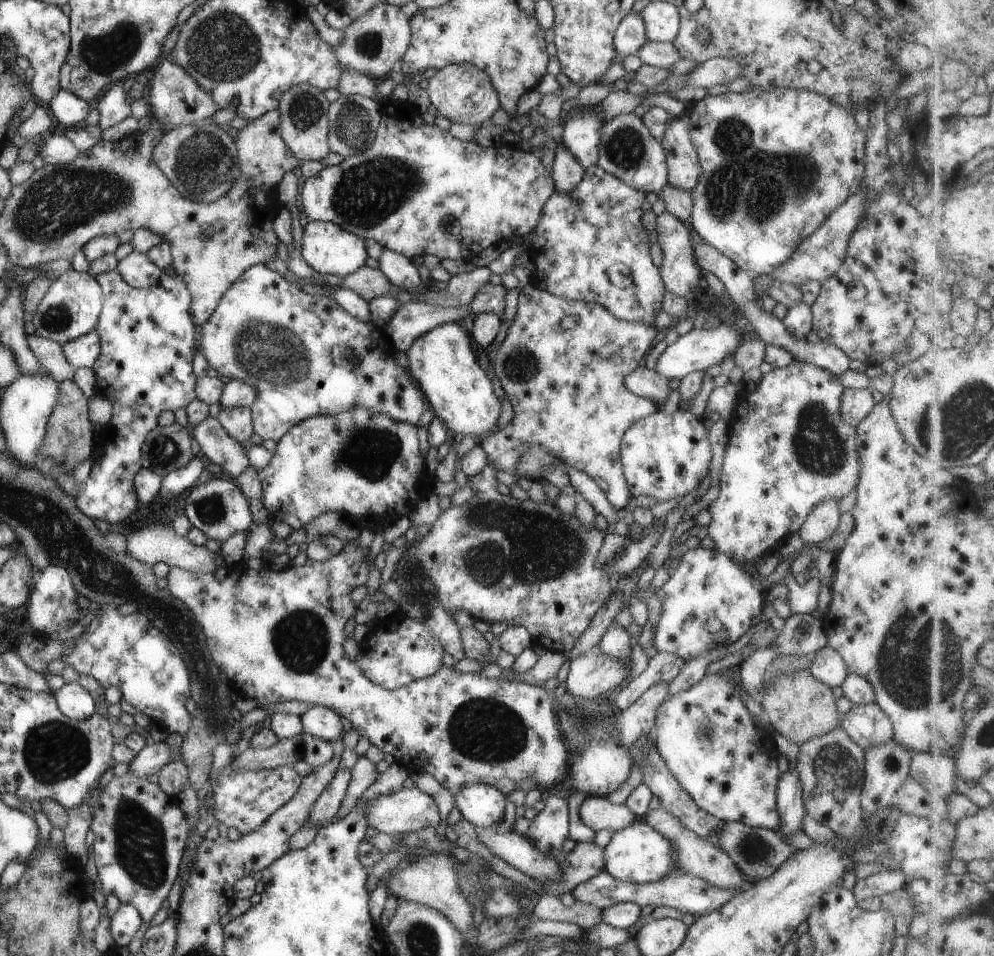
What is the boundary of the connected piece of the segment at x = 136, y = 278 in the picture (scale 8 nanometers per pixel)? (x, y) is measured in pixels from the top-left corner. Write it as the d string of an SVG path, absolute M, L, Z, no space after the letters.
M132 251L117 264L118 272L130 286L137 289L150 288L156 284L162 276L161 268L158 268L146 254Z

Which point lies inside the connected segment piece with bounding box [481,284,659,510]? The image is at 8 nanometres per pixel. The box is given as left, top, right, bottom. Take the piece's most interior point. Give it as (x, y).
(562, 365)

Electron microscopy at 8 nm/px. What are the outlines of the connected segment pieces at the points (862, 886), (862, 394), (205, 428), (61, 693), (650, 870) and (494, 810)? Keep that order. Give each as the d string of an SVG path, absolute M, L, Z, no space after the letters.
M892 866L888 870L878 872L878 874L857 880L851 891L856 896L856 900L861 901L876 896L881 897L887 892L902 889L907 880L902 870Z
M845 388L841 399L840 414L842 420L855 427L858 427L858 424L870 414L875 405L870 389Z
M208 416L202 420L194 428L193 437L206 458L221 466L226 477L235 481L246 468L250 468L245 448L224 430L218 418Z
M79 683L63 685L52 692L60 712L74 720L86 720L96 712L94 698Z
M634 821L628 824L626 828L614 831L610 842L604 846L604 871L608 872L616 880L635 883L649 883L652 881L661 881L666 874L674 868L674 848L668 842L668 839L654 828L650 828L647 822Z
M494 783L463 786L453 790L454 806L463 818L478 828L496 828L504 819L506 795Z

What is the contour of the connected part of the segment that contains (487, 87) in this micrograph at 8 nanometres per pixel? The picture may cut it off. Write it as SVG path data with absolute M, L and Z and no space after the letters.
M454 63L436 70L436 74L429 79L427 93L430 102L438 109L439 114L453 123L482 126L492 118L492 114L499 109L498 95L491 83L491 78L480 68L470 63Z

